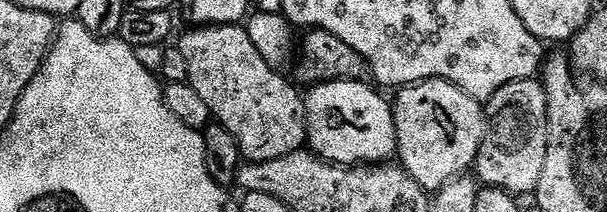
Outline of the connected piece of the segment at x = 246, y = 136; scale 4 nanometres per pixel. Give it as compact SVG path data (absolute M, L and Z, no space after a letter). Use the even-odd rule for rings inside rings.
M234 23L193 27L188 31L179 41L187 59L187 84L195 87L203 103L207 103L212 120L232 135L246 162L279 159L306 144L302 94L297 94L298 86L289 82L288 76L267 67L255 43L251 43L248 28Z

